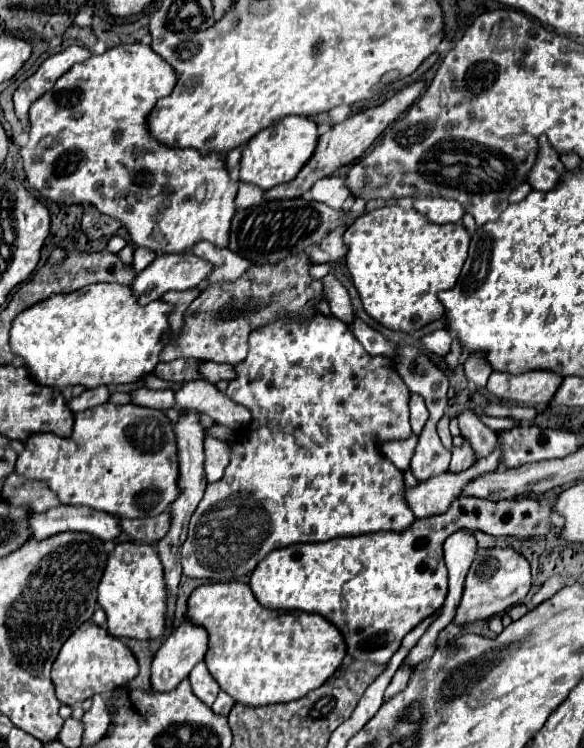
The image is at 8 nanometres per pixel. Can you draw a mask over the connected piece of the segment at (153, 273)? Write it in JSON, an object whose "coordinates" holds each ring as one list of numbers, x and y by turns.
{"coordinates":[[164,253,136,275,130,289,140,305,160,299,170,289,192,289,198,287,210,273,212,265,190,253]]}

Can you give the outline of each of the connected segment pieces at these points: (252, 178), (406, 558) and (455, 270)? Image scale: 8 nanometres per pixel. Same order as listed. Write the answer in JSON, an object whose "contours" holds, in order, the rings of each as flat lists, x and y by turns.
{"contours":[[[296,115,286,117,284,121,274,123,270,129,260,131,250,139,248,145,244,145,240,161,240,181,258,185,264,191,280,183,288,183,312,157,316,143,318,143,318,133,316,133,316,123,312,119]],[[458,497,452,507,428,519,416,519,414,525,402,533,368,533,356,537,336,537,324,543,300,543,272,551,262,559,252,577,250,589,260,605,268,609,298,609,318,613,334,623,346,641,346,653,358,661,388,663,398,651,404,635,412,631,424,617,438,611,446,599,448,571,442,557,442,543,452,531,458,529,480,529,490,535,516,535,534,537,554,533,562,527,562,517,550,511,550,505,534,499,512,499,512,501,488,501,478,497]],[[390,203,380,209,372,209,364,215,360,215,344,233,344,243,348,247,346,263,352,273,352,281,358,289,358,295,362,299,364,311,378,321,380,325,394,329,394,331,416,331,424,327,430,321,442,319,444,307,440,305,436,293,442,289,454,287,462,263,468,255,468,243,470,233,464,225,434,225,418,211,410,209,404,211,398,205]]]}

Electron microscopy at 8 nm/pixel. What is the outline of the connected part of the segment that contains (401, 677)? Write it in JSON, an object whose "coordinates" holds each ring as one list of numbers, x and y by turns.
{"coordinates":[[400,665,400,669,396,671,394,679,390,681,390,685,388,685,388,689,386,689,386,695,384,695,384,699,390,699,390,697,392,697,392,695,396,695,398,691,402,691,402,689,406,687,408,679,410,679,410,673,412,673,412,671,408,671,408,667]]}

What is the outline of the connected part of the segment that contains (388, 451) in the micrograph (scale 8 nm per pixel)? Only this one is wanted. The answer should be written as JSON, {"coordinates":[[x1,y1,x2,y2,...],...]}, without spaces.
{"coordinates":[[410,435,408,439,404,441,398,441,398,443,384,443,384,455,388,455,388,459,402,471,408,471,410,469,410,459,416,451,416,445,418,445,418,437,416,435]]}

